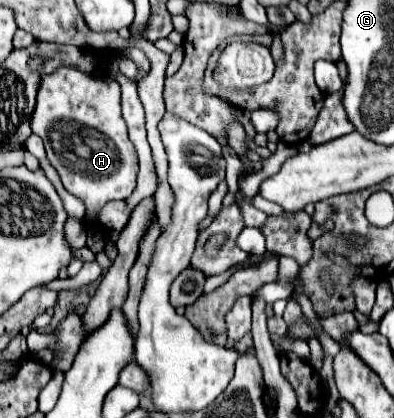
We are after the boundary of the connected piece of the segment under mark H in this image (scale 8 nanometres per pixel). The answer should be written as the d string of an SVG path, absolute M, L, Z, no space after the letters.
M66 66L44 76L32 116L32 132L44 140L64 188L86 204L88 226L98 222L98 212L108 200L128 200L134 192L138 158L120 112L120 84L116 80L94 80Z

